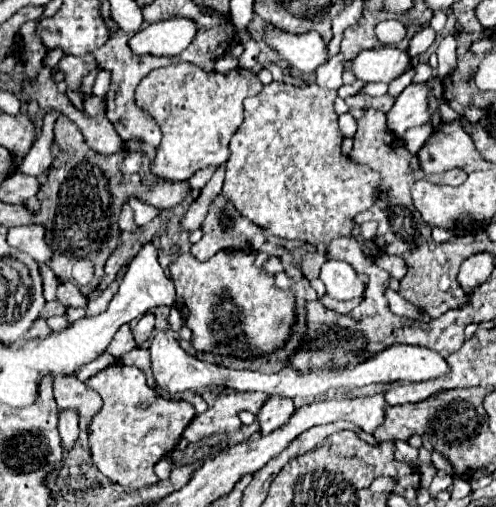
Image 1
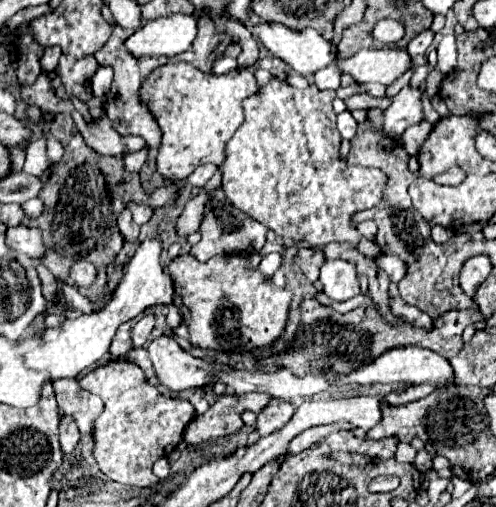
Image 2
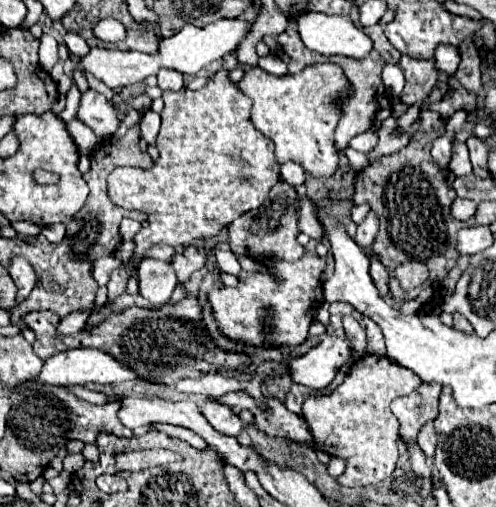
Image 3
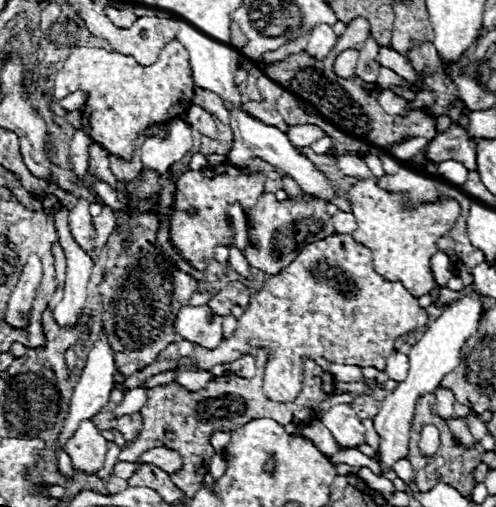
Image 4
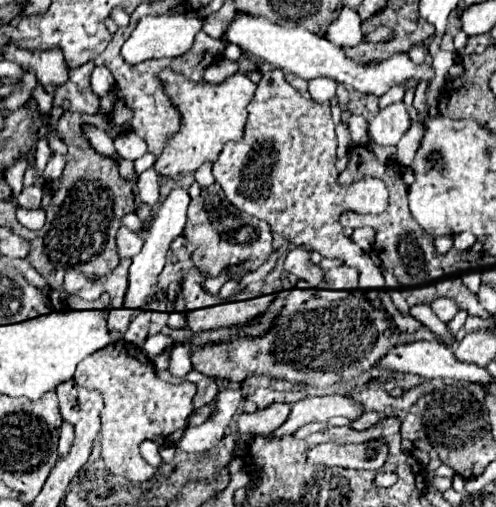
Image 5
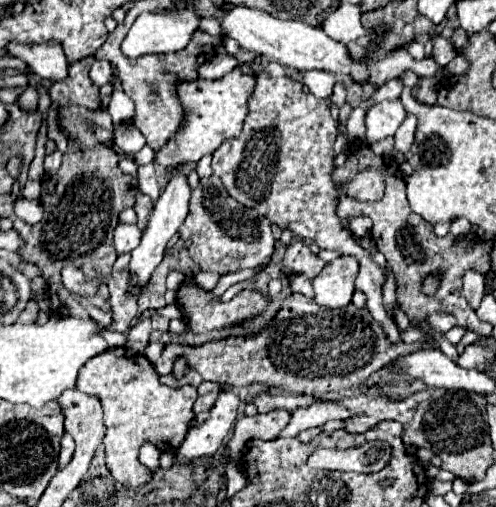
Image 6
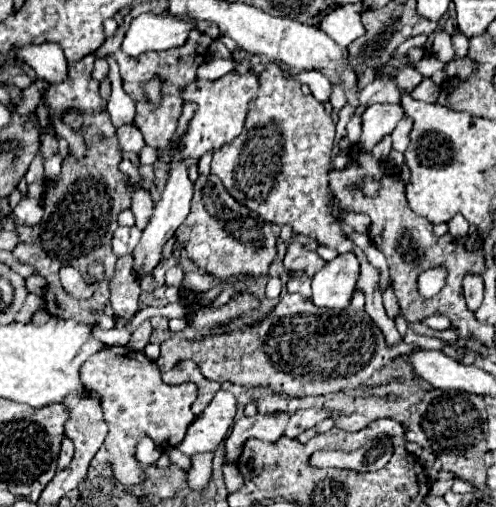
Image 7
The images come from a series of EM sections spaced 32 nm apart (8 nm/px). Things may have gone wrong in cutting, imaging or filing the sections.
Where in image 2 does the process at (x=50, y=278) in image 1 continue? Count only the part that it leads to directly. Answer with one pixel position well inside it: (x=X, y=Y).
(x=50, y=285)

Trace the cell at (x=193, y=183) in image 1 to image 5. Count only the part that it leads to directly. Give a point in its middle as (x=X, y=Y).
(x=204, y=176)

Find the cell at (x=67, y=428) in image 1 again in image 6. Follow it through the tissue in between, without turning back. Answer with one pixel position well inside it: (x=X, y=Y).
(x=67, y=452)

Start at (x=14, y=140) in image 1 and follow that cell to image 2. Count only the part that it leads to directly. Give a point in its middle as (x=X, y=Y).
(x=10, y=131)

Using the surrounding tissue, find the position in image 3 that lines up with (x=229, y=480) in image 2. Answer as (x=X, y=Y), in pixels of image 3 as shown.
(x=266, y=480)

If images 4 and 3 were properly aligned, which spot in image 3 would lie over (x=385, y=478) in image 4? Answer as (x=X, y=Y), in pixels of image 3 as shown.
(x=64, y=62)

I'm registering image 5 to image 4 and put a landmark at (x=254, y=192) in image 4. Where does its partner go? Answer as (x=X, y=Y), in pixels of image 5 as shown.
(x=195, y=272)

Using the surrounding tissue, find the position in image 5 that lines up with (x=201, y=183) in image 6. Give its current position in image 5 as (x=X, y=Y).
(x=202, y=189)

